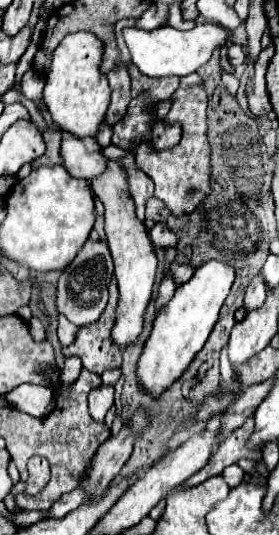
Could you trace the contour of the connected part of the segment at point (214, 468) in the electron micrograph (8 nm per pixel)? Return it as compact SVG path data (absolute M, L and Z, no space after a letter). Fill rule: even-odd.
M247 418L247 422L233 430L223 442L221 446L215 450L215 454L211 456L211 460L207 462L207 466L203 466L203 470L199 470L197 474L193 474L185 484L183 488L191 488L191 486L197 486L201 482L205 482L207 478L211 476L219 476L227 466L231 464L237 464L241 458L251 458L251 460L261 460L261 454L257 452L249 452L247 446L245 446L245 440L251 436L253 432L253 418Z

